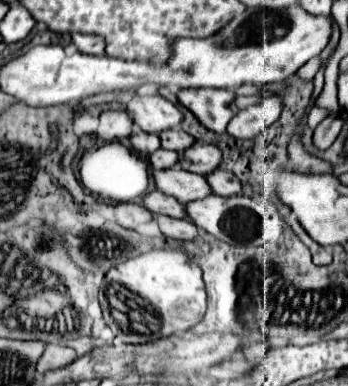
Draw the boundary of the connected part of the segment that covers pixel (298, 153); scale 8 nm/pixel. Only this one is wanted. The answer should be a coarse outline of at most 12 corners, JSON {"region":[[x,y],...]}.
{"region":[[292,137],[288,153],[300,173],[332,173],[330,163],[306,153]]}

